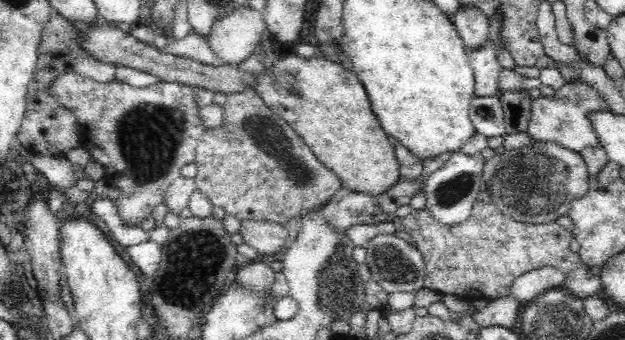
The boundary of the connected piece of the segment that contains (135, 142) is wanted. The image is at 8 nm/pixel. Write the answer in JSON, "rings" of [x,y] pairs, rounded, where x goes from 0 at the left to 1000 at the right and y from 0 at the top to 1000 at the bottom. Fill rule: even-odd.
{"rings":[[[106,215],[90,226],[75,268],[123,347],[126,424],[144,450],[146,471],[165,488],[170,529],[195,559],[181,606],[200,665],[224,665],[261,594],[272,541],[290,518],[290,494],[312,476],[315,424],[330,388],[318,344],[312,259],[291,244],[254,235],[221,259],[189,232],[158,244]],[[141,394],[154,406],[157,435],[141,435]]]}

